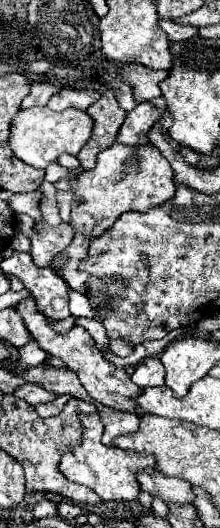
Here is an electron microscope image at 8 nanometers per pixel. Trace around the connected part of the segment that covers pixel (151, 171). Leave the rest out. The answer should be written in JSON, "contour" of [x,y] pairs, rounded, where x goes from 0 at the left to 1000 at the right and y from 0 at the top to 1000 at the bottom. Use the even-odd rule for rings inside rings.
{"contour":[[[523,271],[495,282],[477,282],[468,290],[450,290],[441,313],[359,331],[350,358],[332,362],[341,373],[323,384],[323,419],[341,426],[341,449],[332,449],[332,460],[268,483],[277,491],[295,491],[295,498],[268,506],[268,517],[323,547],[405,563],[395,544],[405,544],[414,525],[386,513],[359,513],[359,498],[386,491],[405,456],[432,445],[459,445],[486,434],[505,434],[505,426],[568,400],[650,400],[659,403],[686,392],[714,392],[714,388],[741,388],[750,381],[768,381],[795,369],[795,350],[786,350],[777,335],[786,335],[786,320],[768,320],[768,309],[732,297],[732,290],[714,290],[714,282],[695,282],[695,275],[595,282],[595,278],[541,275],[541,271]],[[577,297],[623,297],[623,313],[595,320],[586,331],[550,335],[550,328],[568,324],[559,305]]]}

